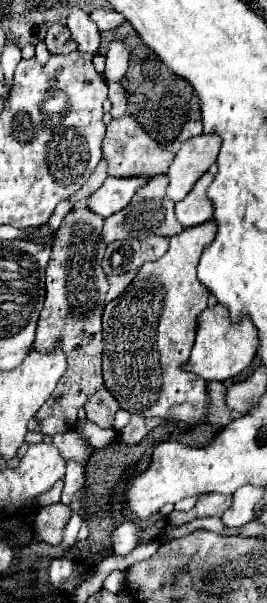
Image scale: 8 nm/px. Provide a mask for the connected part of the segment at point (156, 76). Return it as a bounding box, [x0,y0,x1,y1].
[100,23,194,145]

